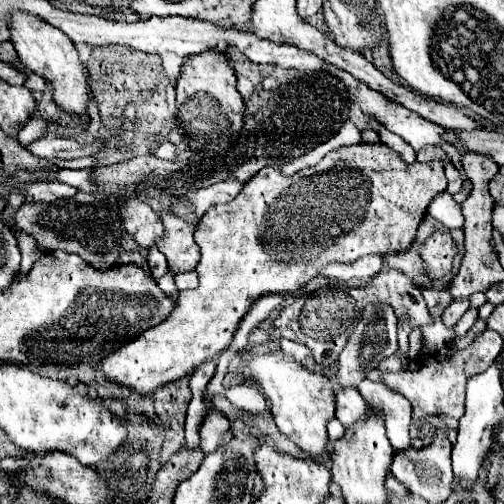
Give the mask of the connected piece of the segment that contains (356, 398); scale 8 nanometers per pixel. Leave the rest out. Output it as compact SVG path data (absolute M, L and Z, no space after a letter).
M334 387L334 403L336 403L336 419L348 427L366 411L366 401L358 393L356 387Z

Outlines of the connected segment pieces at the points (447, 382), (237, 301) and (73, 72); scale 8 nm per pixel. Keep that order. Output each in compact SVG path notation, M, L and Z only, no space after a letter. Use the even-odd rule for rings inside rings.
M422 287L422 297L426 299L428 311L432 321L428 325L422 325L422 357L416 359L418 369L406 369L400 373L382 373L382 383L404 395L412 403L412 417L414 419L424 419L432 415L444 415L452 419L460 419L464 415L464 393L466 393L466 381L472 375L482 373L502 351L502 337L498 333L482 333L476 337L472 345L458 353L450 353L456 347L456 331L448 329L442 323L442 313L444 309L452 303L452 295L448 289L424 289ZM440 353L446 353L446 357L440 357Z
M382 141L340 147L326 153L318 165L306 167L292 177L284 177L274 167L260 169L230 203L212 205L198 221L194 233L194 241L202 251L202 259L194 269L200 281L198 287L194 291L180 291L174 313L162 321L162 325L144 331L104 357L100 371L108 381L140 395L148 395L158 385L186 377L208 359L218 359L230 345L248 307L264 293L298 291L316 277L326 263L354 263L368 253L388 255L406 251L416 239L416 229L426 215L426 207L442 191L446 191L442 161L404 163L402 157Z
M14 11L10 15L10 41L14 43L18 59L30 71L42 75L46 81L50 81L54 85L54 101L62 109L66 109L70 113L86 113L90 97L88 97L84 65L78 59L74 43L58 27L42 21L40 17L36 17L32 13Z

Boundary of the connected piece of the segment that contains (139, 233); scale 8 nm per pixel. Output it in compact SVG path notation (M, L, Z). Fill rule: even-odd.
M138 197L124 199L120 205L122 211L122 221L128 233L134 235L140 247L148 249L158 243L158 237L162 237L162 223L160 217L152 211L152 207Z

